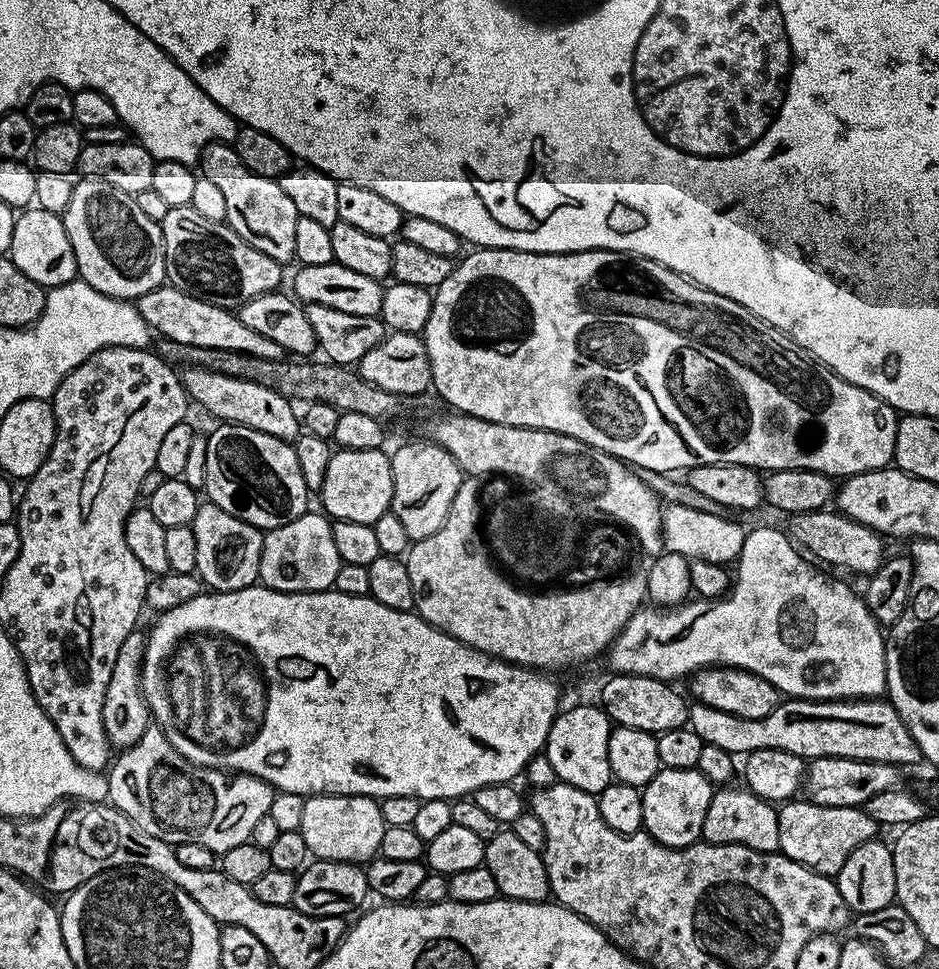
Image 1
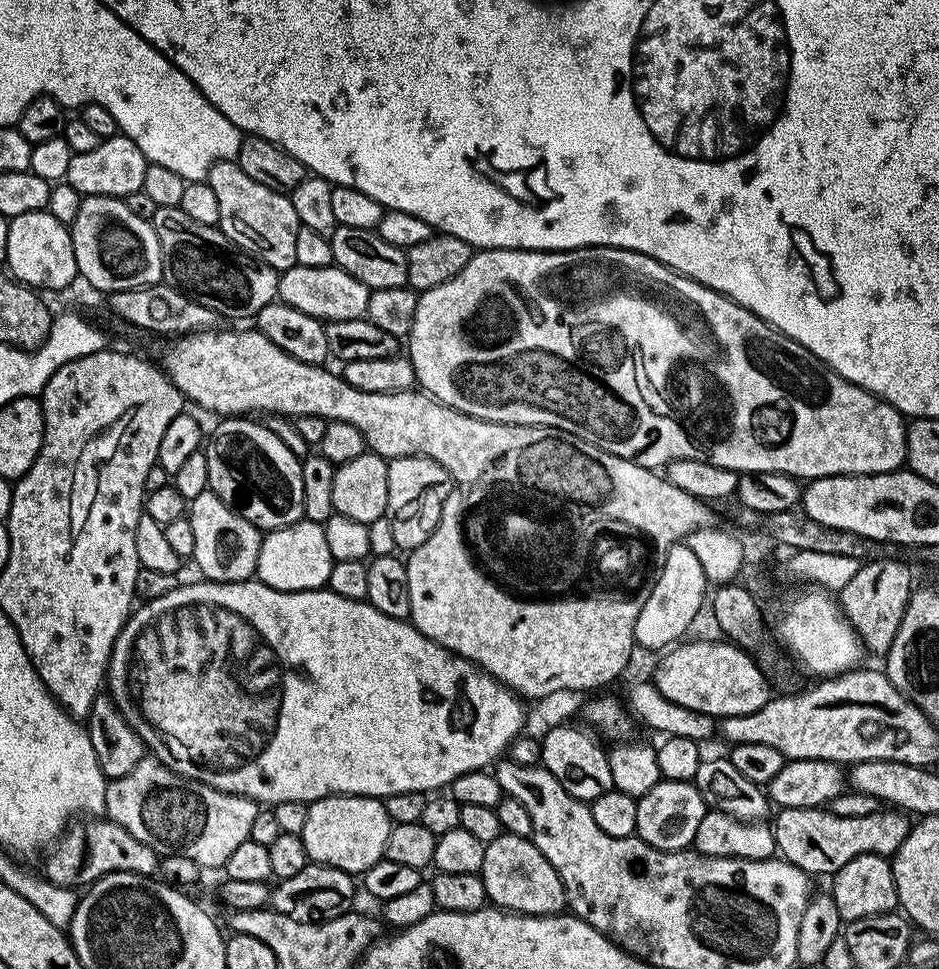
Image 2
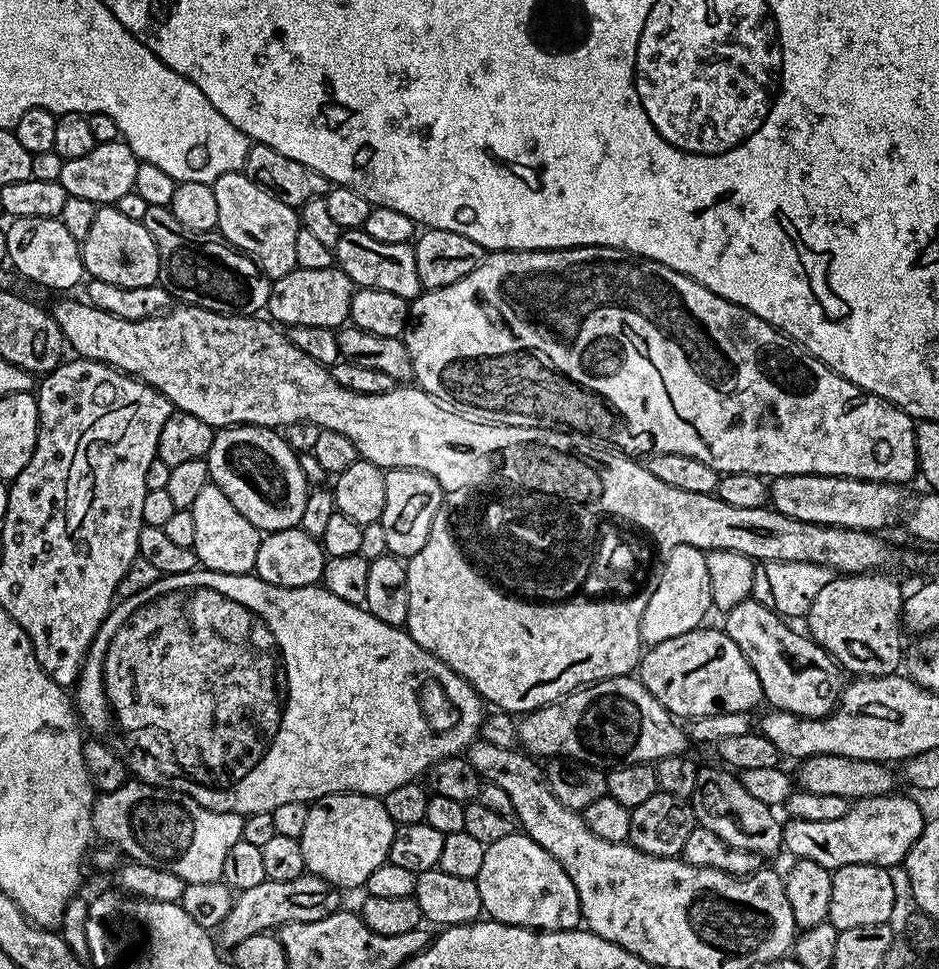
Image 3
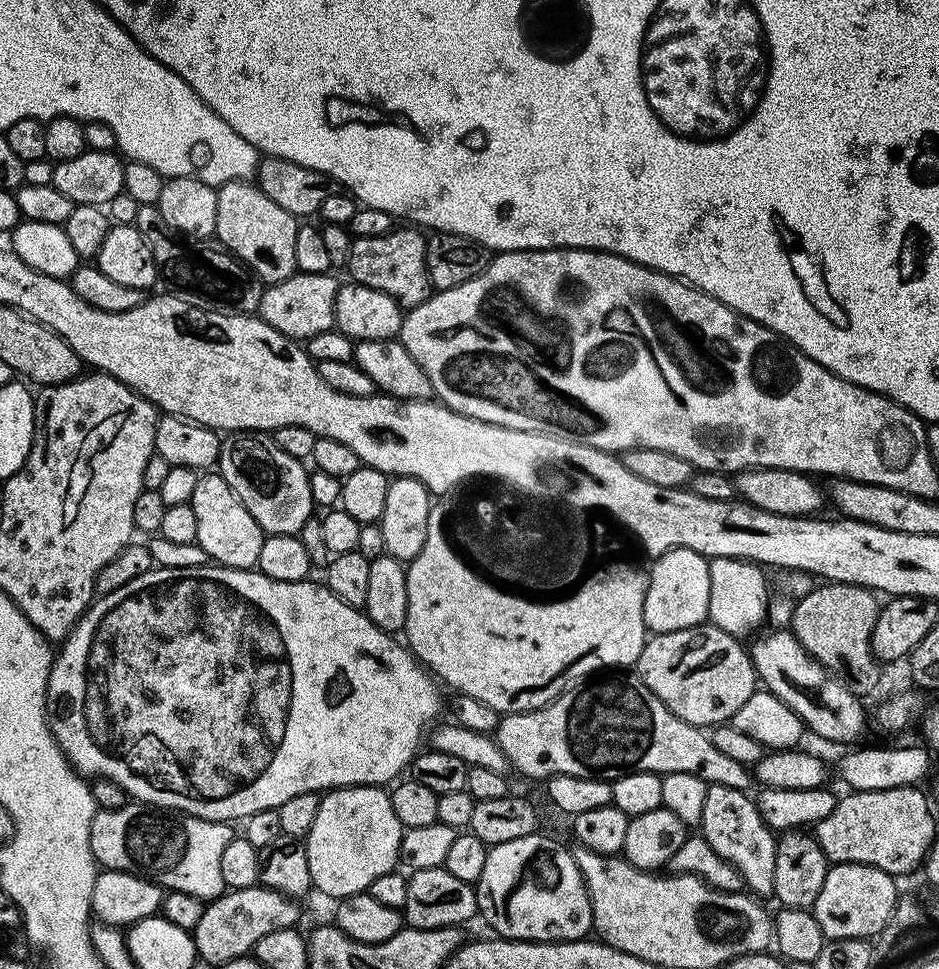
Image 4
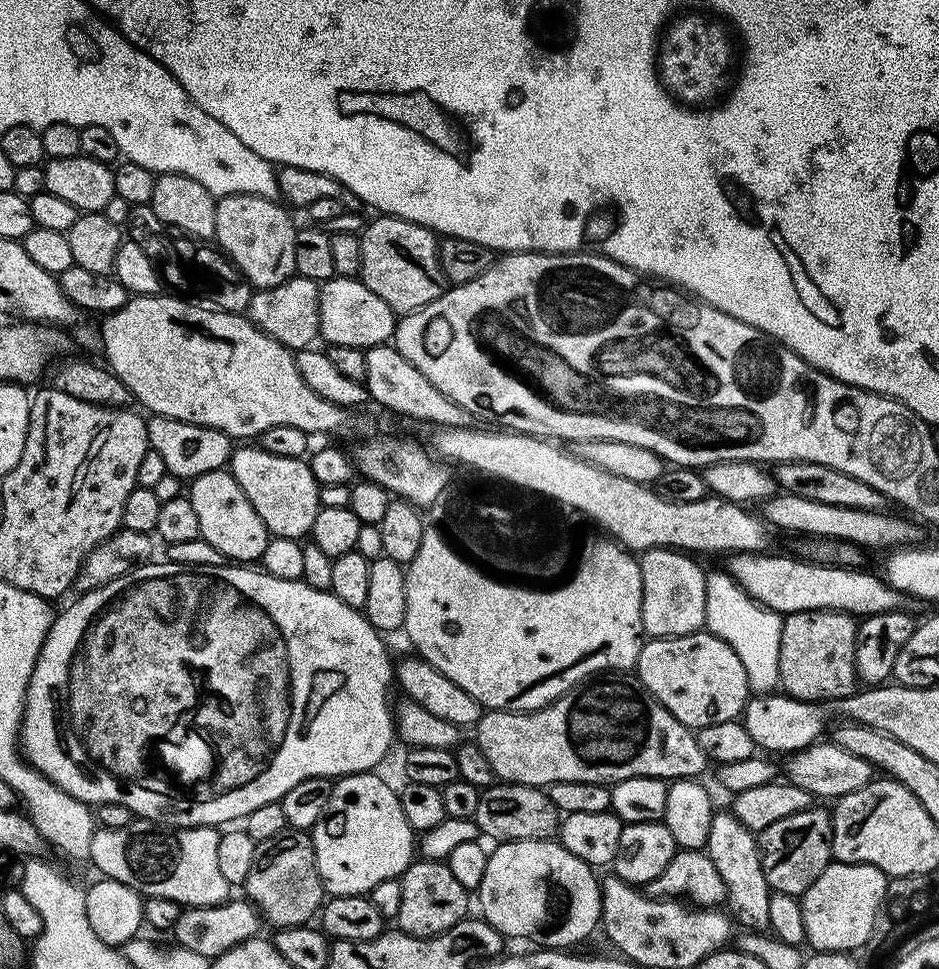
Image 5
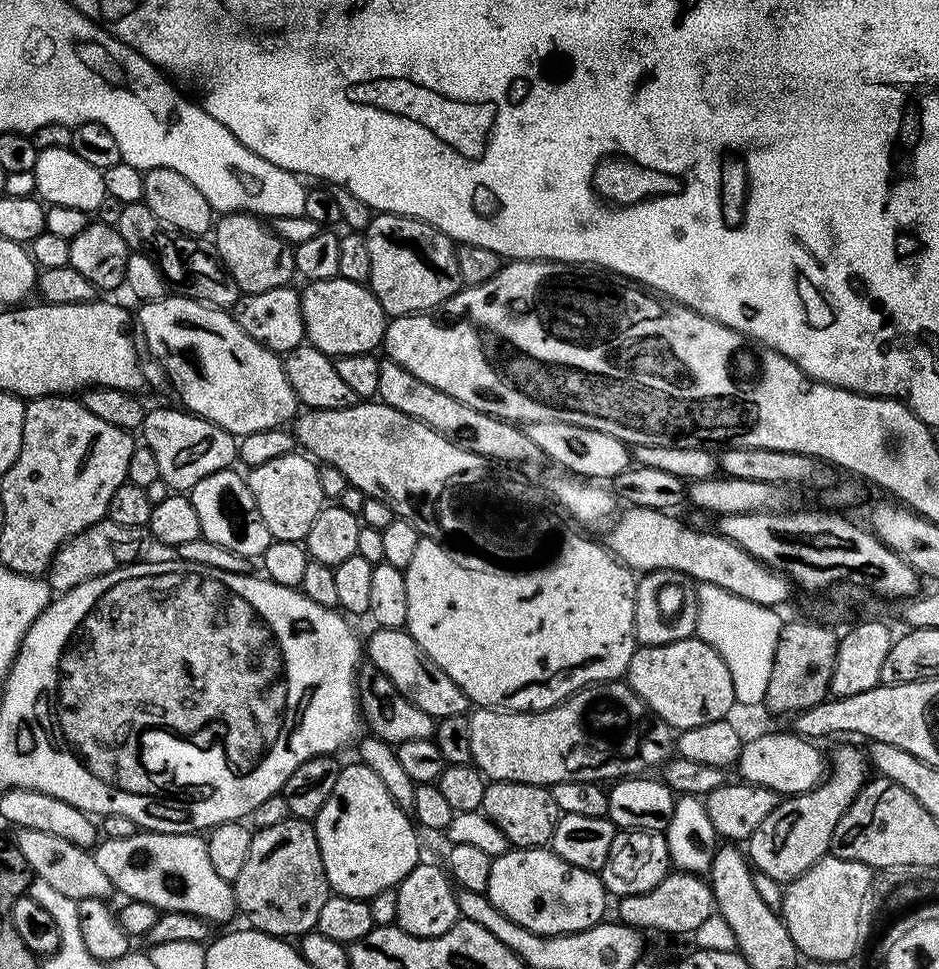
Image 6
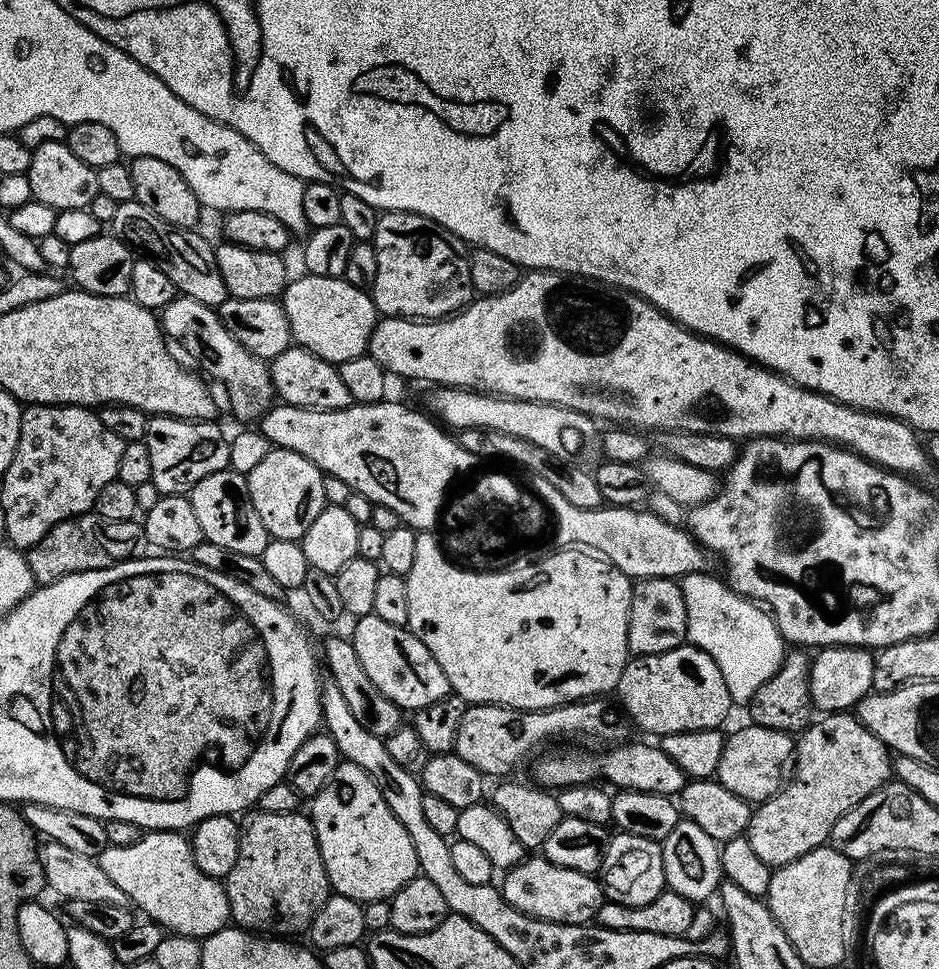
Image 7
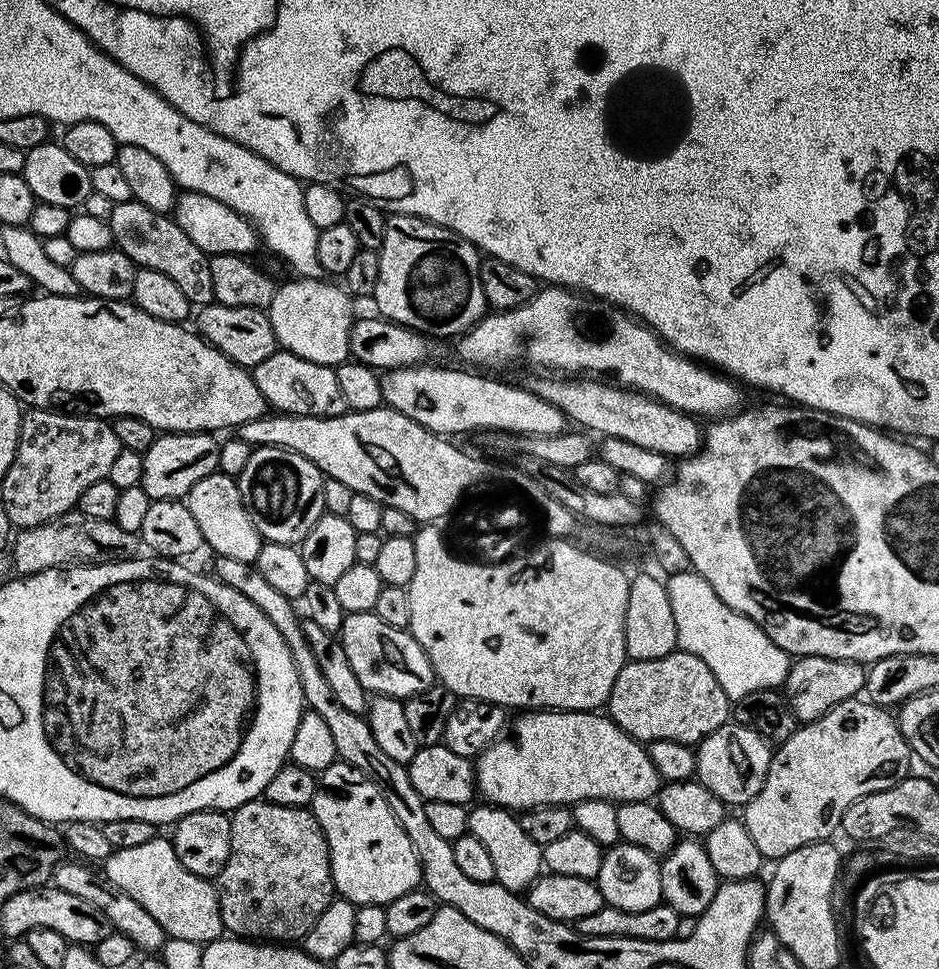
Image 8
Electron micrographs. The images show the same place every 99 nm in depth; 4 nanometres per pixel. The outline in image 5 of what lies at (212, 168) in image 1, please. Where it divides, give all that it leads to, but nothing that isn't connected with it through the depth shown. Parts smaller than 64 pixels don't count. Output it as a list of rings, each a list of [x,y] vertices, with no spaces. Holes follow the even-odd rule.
[[[250,194],[219,197],[214,210],[214,226],[214,240],[219,251],[236,265],[253,289],[273,288],[296,275],[294,242],[298,224],[292,221],[291,214],[280,202]]]

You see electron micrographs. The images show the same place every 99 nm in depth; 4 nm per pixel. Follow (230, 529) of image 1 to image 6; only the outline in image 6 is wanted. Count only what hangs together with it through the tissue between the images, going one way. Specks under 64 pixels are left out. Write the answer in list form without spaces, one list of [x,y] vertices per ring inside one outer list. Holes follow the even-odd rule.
[[[236,470],[215,472],[202,478],[202,482],[190,489],[190,499],[198,514],[203,539],[249,558],[263,557],[264,551],[272,545],[272,535],[270,530],[266,530],[266,522],[262,522],[262,514],[258,514],[258,506],[254,502],[254,494],[250,494],[247,479],[239,476]]]

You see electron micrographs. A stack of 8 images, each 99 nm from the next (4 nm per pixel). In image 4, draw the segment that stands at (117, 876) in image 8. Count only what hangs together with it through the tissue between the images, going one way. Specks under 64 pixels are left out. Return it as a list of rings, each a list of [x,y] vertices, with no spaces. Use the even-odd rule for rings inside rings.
[[[129,802],[118,810],[97,811],[90,826],[90,850],[101,869],[144,876],[167,891],[182,890],[182,894],[194,894],[199,900],[211,902],[226,892],[222,882],[222,853],[234,838],[232,828],[231,823],[222,820],[207,820],[171,808]]]

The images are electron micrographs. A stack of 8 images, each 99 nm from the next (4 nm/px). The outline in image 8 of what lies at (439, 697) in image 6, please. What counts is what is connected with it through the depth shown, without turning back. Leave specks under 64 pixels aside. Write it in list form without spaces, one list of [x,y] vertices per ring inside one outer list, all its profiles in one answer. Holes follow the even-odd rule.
[[[375,611],[347,613],[338,638],[346,650],[346,662],[350,662],[350,670],[354,670],[358,682],[362,682],[364,691],[369,694],[392,696],[405,701],[409,696],[430,690],[437,683],[430,658],[411,631],[386,626],[386,622],[382,622]]]

